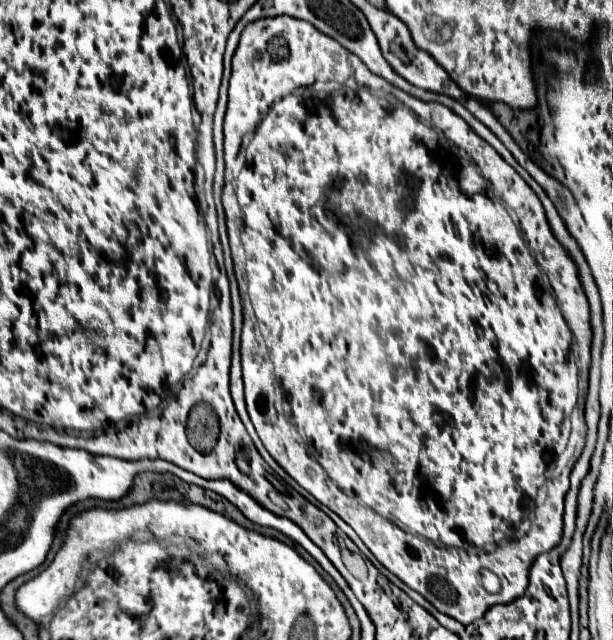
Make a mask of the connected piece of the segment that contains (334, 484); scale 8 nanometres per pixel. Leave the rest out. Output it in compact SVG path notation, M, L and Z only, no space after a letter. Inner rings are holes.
M292 16L262 18L262 20L256 20L256 22L248 24L246 30L242 32L240 44L238 44L236 54L234 54L234 58L232 58L230 100L228 100L226 120L224 120L224 158L226 158L226 169L222 194L234 196L234 184L226 184L226 176L234 176L234 180L236 180L235 176L237 177L240 173L240 176L238 176L236 196L238 196L238 202L240 202L240 208L242 208L242 218L244 218L246 227L246 234L244 234L243 237L243 246L248 257L248 264L246 264L246 268L236 270L236 278L238 278L240 294L242 294L242 306L244 306L242 372L244 372L244 388L246 388L246 406L248 406L248 414L250 414L250 418L252 418L252 424L254 424L254 428L256 428L256 432L258 432L262 444L264 444L266 450L270 452L270 456L272 456L282 468L286 468L286 472L288 472L304 490L308 490L318 502L322 502L324 506L328 506L328 508L330 508L332 512L336 512L346 524L350 524L350 526L356 530L356 534L362 538L362 542L370 548L370 552L378 558L378 562L382 562L392 574L396 574L396 576L398 576L404 584L408 584L412 590L420 592L420 594L422 594L436 610L440 610L442 614L448 614L448 616L456 618L456 620L462 622L462 624L470 624L470 622L476 622L476 620L484 618L484 614L488 612L490 606L494 606L494 604L508 604L508 602L512 602L514 598L524 596L526 586L528 586L528 570L530 570L534 558L536 558L540 552L552 550L552 548L560 542L560 536L562 536L564 494L568 492L568 486L570 486L570 482L568 482L570 468L566 466L566 468L562 470L562 474L560 474L558 478L554 478L554 480L548 484L548 498L544 500L542 506L536 508L536 518L532 520L530 532L528 532L526 536L514 540L514 538L516 538L516 532L518 532L518 526L520 526L520 524L524 522L524 518L526 518L526 516L524 516L524 510L522 510L522 500L520 500L520 498L524 498L524 494L528 494L528 490L532 488L532 482L538 482L538 480L544 476L544 470L546 470L546 466L548 466L548 458L546 458L546 456L550 456L552 452L554 452L554 454L560 454L562 448L564 448L566 442L568 442L568 434L570 434L570 414L572 414L572 408L574 408L574 404L576 404L576 400L578 400L578 370L576 370L574 356L572 356L572 352L570 352L572 334L574 334L576 344L578 344L578 354L580 354L580 362L582 362L582 372L586 372L588 366L590 366L590 340L592 340L588 300L586 300L586 296L584 296L584 292L582 292L582 286L580 286L580 280L578 280L574 262L570 260L570 256L566 256L566 250L564 250L564 248L560 246L560 242L552 236L550 226L548 226L548 220L546 220L546 214L544 214L544 208L542 208L538 196L536 196L536 194L532 192L532 188L520 178L520 174L518 174L518 172L516 172L516 170L514 170L514 168L512 168L490 144L486 144L486 140L482 140L462 118L458 118L454 112L450 112L450 108L446 108L446 106L442 106L442 104L438 104L438 102L424 102L424 100L418 100L418 98L414 98L414 96L402 92L402 90L396 88L394 84L386 82L382 76L372 74L372 72L368 70L368 66L366 66L358 56L354 56L352 52L348 52L348 50L346 50L342 44L338 44L334 38L322 34L322 32L316 30L310 22L304 22L304 20L298 20L298 18L292 18ZM244 140L250 140L250 144L248 144L248 148L246 148L246 160L245 154L242 151L242 142L244 142ZM494 190L500 194L500 198L506 202L506 206L510 206L510 208L516 212L516 216L518 216L518 220L520 220L520 228L522 228L522 232L524 232L524 236L526 236L526 240L528 240L528 246L530 246L530 250L534 252L534 256L530 256L530 250L526 248L526 242L522 240L522 236L520 236L516 224L512 222L510 214L506 212L506 206L502 204L502 200L498 200L498 194L496 194ZM538 266L548 274L550 284L552 284L554 294L556 294L556 300L558 300L558 306L562 308L562 314L566 316L566 320L562 318L562 314L560 314L560 310L558 310L558 306L556 306L554 296L552 296L550 290L544 286L542 274L540 274L540 268L538 268ZM482 568L488 568L488 570L496 572L496 576L500 578L502 588L500 588L498 594L488 594L488 592L484 590L484 586L482 586L482 574L480 574Z

